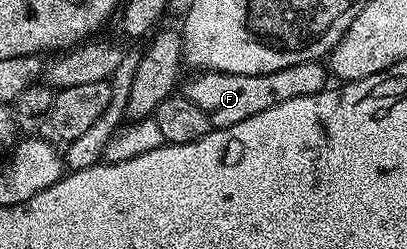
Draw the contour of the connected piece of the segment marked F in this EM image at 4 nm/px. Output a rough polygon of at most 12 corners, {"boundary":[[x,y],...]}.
{"boundary":[[319,60],[269,74],[199,72],[181,94],[232,128],[328,87]]}

